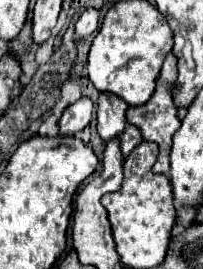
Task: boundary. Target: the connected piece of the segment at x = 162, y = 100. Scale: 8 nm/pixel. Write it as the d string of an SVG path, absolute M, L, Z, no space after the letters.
M170 52L164 60L164 66L162 66L162 72L156 80L156 88L150 96L150 100L142 106L130 106L128 112L126 112L126 118L130 124L138 126L144 140L150 140L150 142L156 142L160 146L160 154L158 154L158 162L154 164L154 172L158 174L168 174L170 172L170 146L172 146L172 136L174 132L180 128L180 118L178 118L178 108L174 104L174 96L172 96L172 90L174 90L174 82L178 78L178 58L174 56L174 52Z

